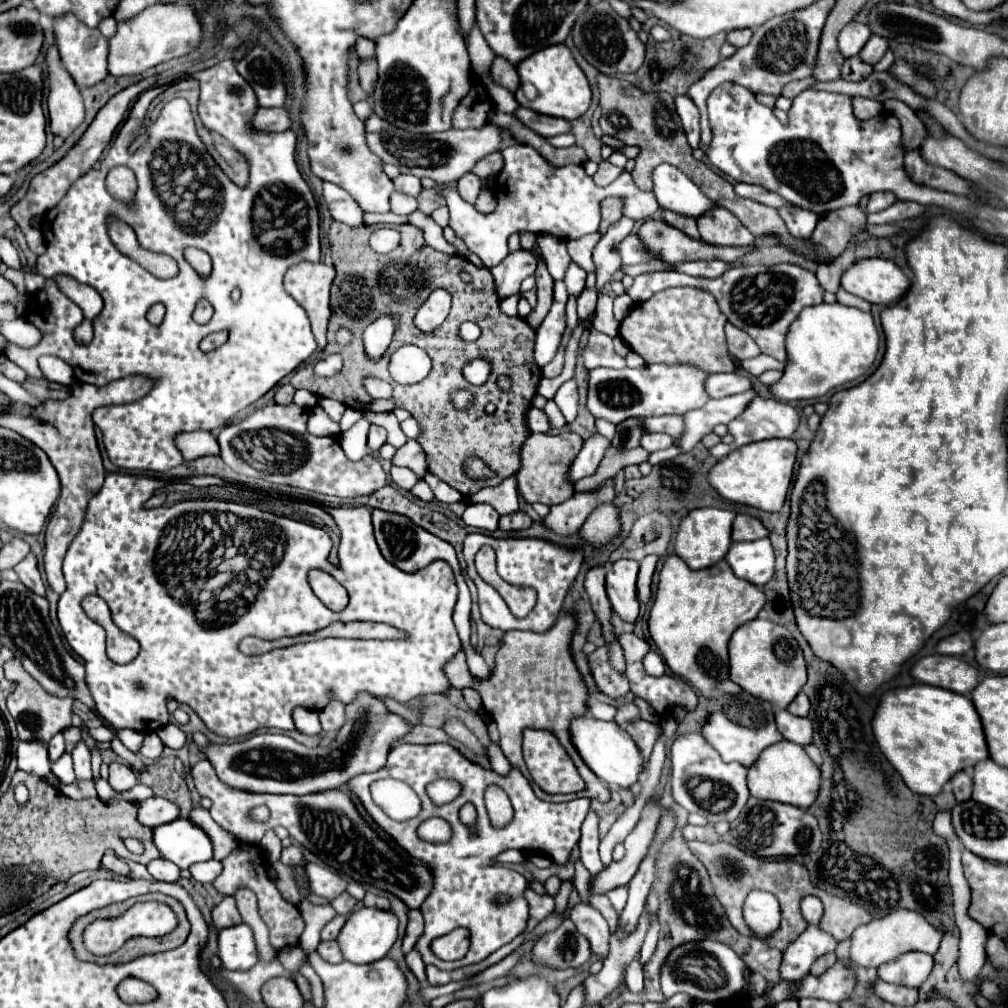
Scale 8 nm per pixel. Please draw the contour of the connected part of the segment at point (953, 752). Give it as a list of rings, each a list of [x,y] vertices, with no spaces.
[[[912,684],[902,688],[886,690],[876,706],[874,718],[872,718],[872,732],[876,738],[876,744],[880,752],[886,756],[886,760],[896,768],[896,772],[902,776],[902,780],[908,784],[912,792],[918,794],[938,794],[942,786],[960,770],[970,770],[976,762],[988,758],[988,748],[980,724],[980,716],[972,704],[970,698],[936,688],[926,684]]]

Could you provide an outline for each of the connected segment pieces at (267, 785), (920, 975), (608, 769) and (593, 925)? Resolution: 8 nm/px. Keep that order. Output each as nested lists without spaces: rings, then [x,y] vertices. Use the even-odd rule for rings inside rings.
[[[358,692],[358,696],[346,704],[346,722],[334,736],[334,740],[326,748],[306,748],[306,746],[292,746],[292,738],[284,734],[256,734],[244,742],[234,744],[212,744],[202,732],[194,732],[194,742],[210,760],[210,764],[216,770],[216,776],[228,784],[230,788],[238,788],[244,792],[274,792],[274,794],[314,794],[330,788],[340,788],[346,784],[346,780],[354,778],[362,772],[374,772],[380,770],[386,764],[388,750],[392,742],[400,740],[412,730],[412,724],[404,720],[402,716],[390,712],[384,704],[384,700],[378,700],[378,696],[370,696],[368,692]]]
[[[906,952],[892,964],[882,964],[878,968],[878,978],[890,984],[920,988],[930,976],[934,960],[930,954],[922,952]]]
[[[590,716],[576,718],[576,720],[572,720],[570,734],[574,738],[572,742],[574,742],[576,750],[582,754],[588,768],[600,780],[608,782],[610,786],[616,784],[620,788],[632,788],[634,784],[638,784],[640,774],[644,772],[642,752],[634,744],[632,736],[624,728],[620,728],[616,722],[604,722],[604,720],[596,720],[596,718],[590,718]]]
[[[580,902],[570,908],[568,918],[576,924],[578,932],[582,932],[582,936],[586,936],[586,940],[590,942],[592,954],[598,958],[606,958],[610,948],[608,946],[610,928],[602,918],[602,914],[596,908],[592,908],[588,902]]]

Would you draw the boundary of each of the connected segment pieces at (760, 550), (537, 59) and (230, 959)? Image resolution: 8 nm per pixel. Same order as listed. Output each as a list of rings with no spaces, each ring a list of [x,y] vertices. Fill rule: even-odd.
[[[768,538],[752,542],[732,542],[726,562],[738,578],[764,586],[774,576],[774,550]]]
[[[556,44],[556,46],[534,52],[526,60],[522,60],[522,64],[518,64],[516,70],[520,74],[522,84],[514,96],[524,108],[530,108],[538,114],[576,120],[578,116],[582,116],[588,110],[588,106],[592,102],[592,90],[590,90],[588,78],[582,72],[582,68],[576,64],[574,56],[566,44]]]
[[[248,924],[220,930],[218,956],[226,970],[250,970],[258,962],[254,934]]]

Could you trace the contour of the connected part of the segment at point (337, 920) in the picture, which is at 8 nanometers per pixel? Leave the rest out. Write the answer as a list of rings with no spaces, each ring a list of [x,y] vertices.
[[[336,914],[336,916],[322,928],[320,938],[322,938],[322,940],[334,940],[334,938],[340,934],[344,922],[346,922],[346,916],[338,916],[338,914]]]

